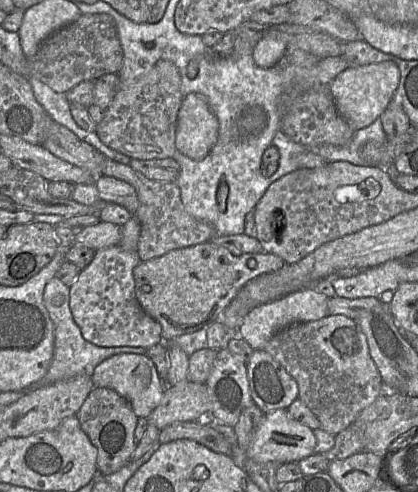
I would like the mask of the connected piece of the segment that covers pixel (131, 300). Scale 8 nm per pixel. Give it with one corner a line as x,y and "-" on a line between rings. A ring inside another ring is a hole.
119,245
96,250
93,260
87,265
70,287
70,310
85,340
100,347
143,347
148,349
162,340
160,323
148,315
135,296
133,271
141,262
137,251
127,251

